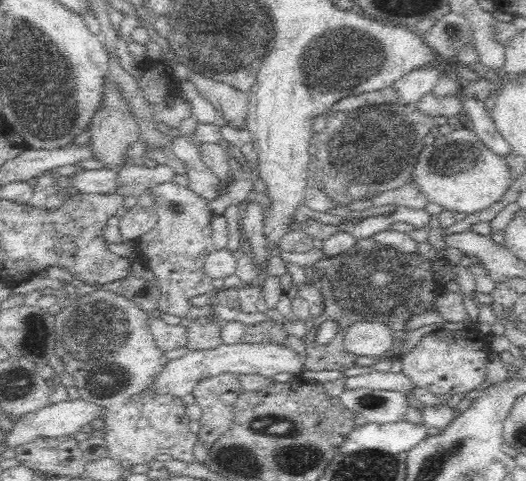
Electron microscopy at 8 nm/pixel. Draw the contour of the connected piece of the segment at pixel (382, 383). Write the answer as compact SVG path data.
M373 371L370 374L351 375L344 380L346 390L387 390L408 394L412 389L409 378L401 373L391 373Z

